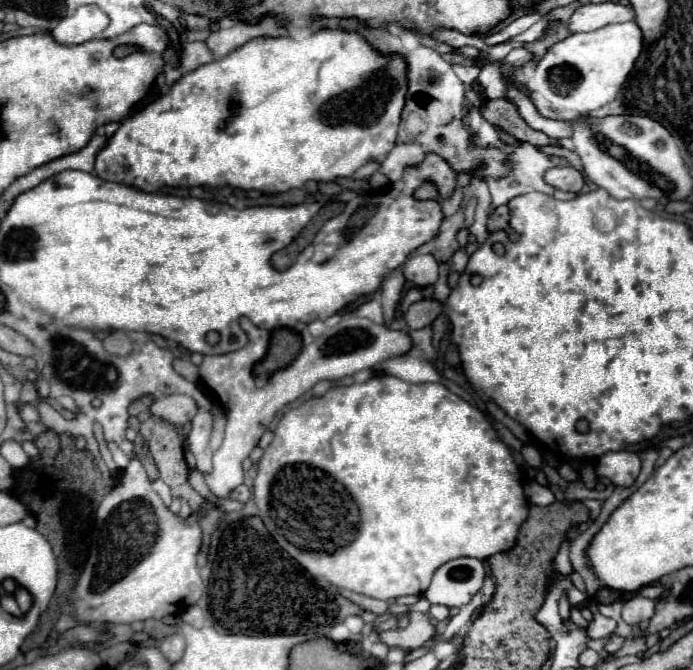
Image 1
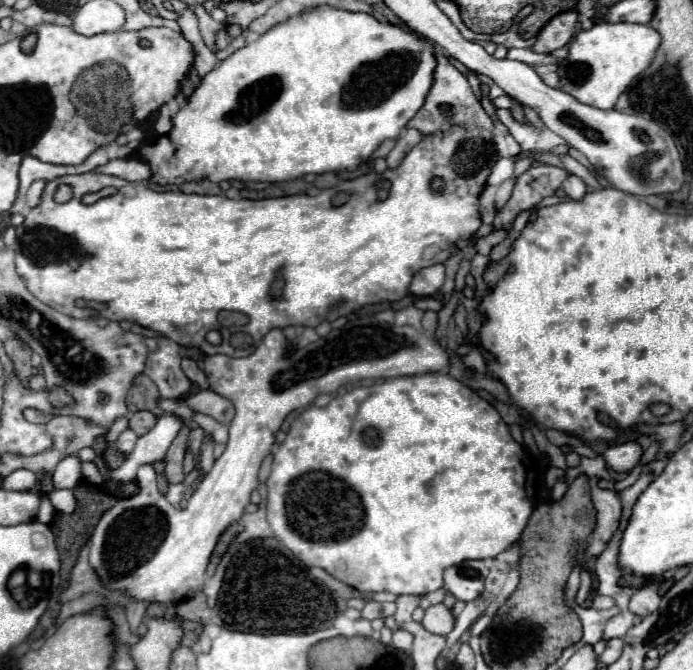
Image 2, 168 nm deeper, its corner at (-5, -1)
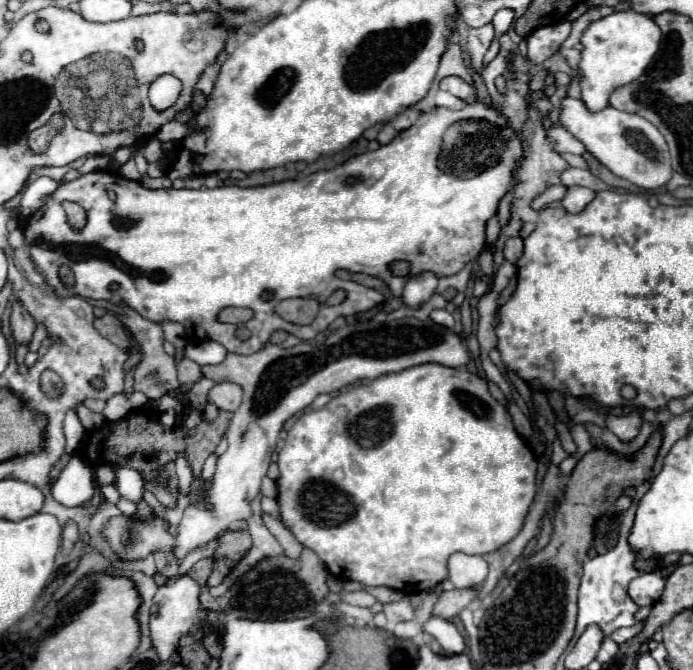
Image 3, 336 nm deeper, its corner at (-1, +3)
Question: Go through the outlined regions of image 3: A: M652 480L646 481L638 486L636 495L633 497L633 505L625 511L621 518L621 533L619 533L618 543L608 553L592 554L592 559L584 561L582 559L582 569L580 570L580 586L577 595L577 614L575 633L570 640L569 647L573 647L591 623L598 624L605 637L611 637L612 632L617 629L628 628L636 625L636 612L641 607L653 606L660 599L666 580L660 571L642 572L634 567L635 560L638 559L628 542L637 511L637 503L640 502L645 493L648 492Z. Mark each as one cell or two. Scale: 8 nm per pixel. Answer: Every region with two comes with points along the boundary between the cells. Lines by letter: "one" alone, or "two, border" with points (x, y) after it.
A: two, border (641, 571), (628, 584), (626, 590), (640, 608)

